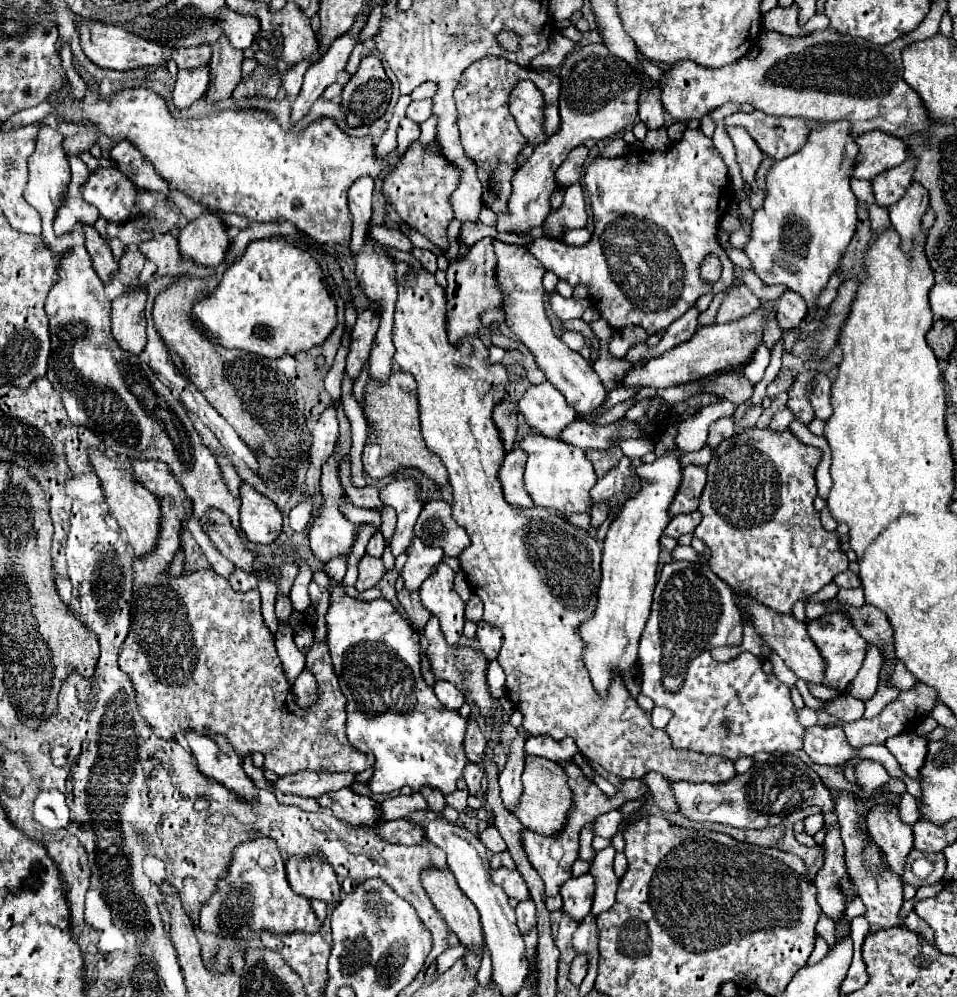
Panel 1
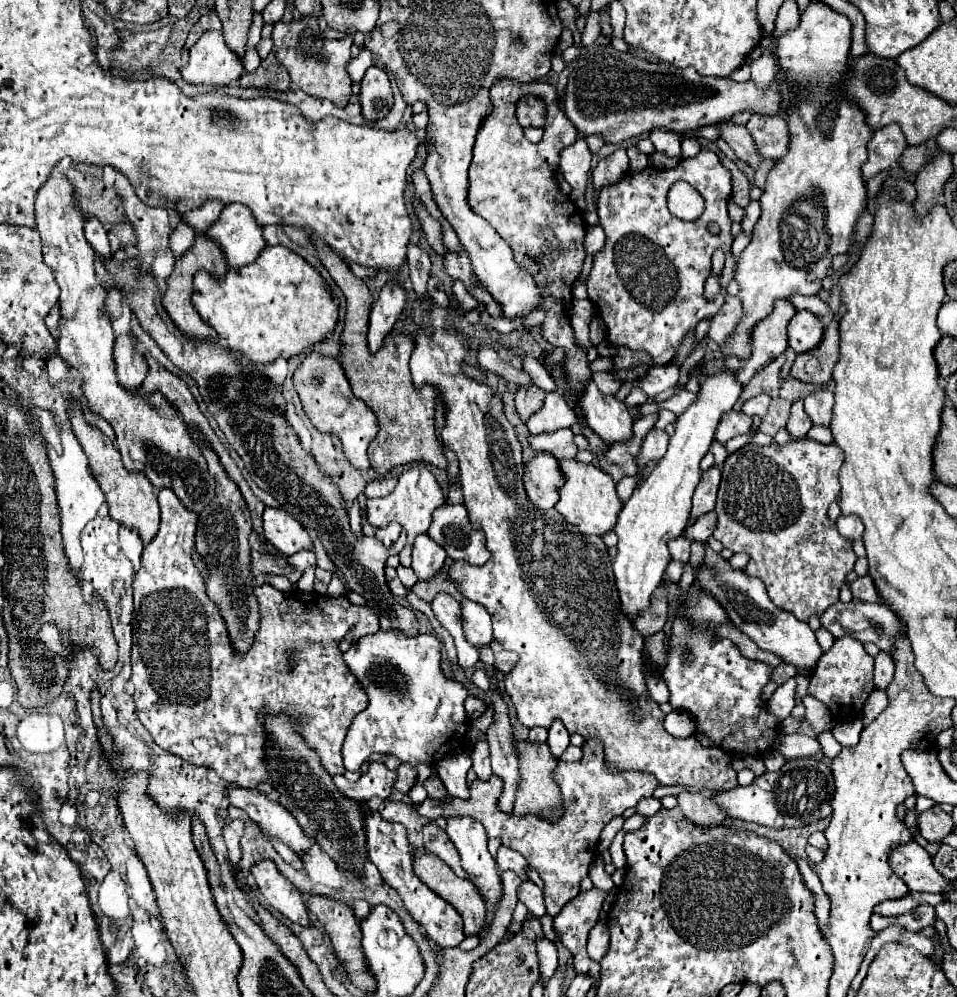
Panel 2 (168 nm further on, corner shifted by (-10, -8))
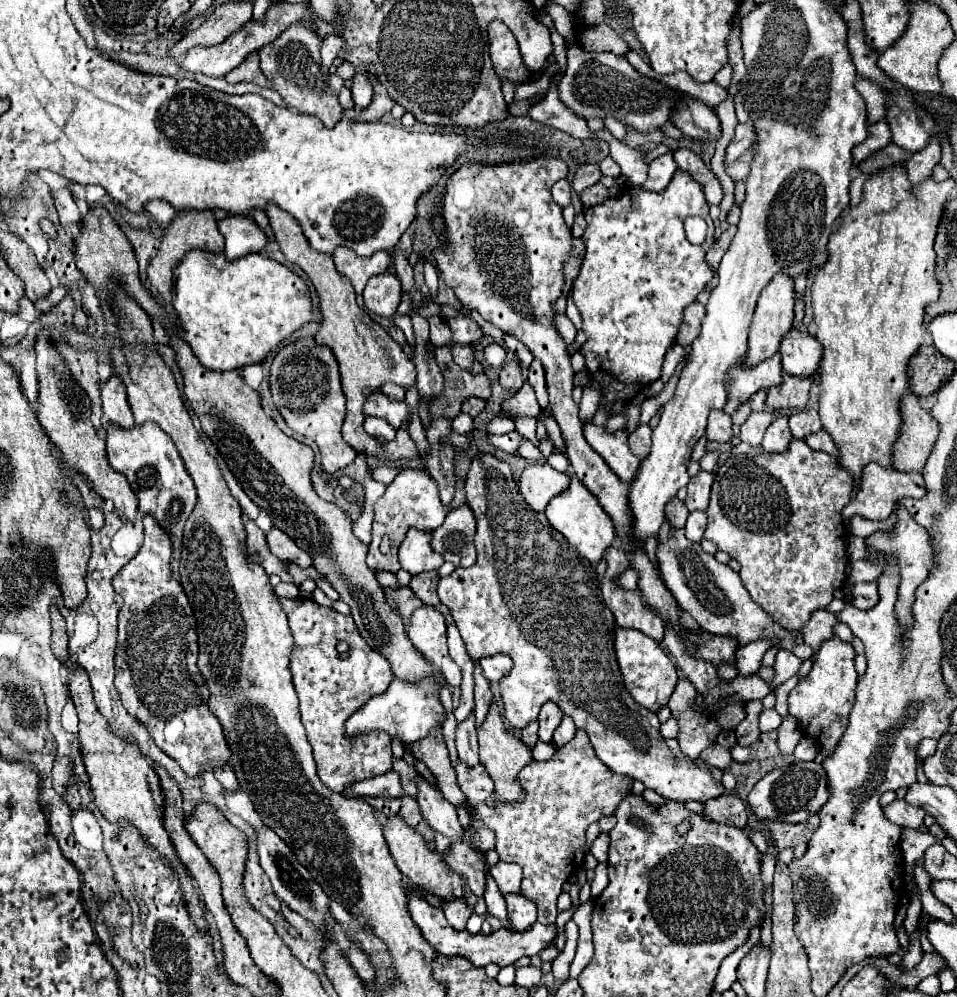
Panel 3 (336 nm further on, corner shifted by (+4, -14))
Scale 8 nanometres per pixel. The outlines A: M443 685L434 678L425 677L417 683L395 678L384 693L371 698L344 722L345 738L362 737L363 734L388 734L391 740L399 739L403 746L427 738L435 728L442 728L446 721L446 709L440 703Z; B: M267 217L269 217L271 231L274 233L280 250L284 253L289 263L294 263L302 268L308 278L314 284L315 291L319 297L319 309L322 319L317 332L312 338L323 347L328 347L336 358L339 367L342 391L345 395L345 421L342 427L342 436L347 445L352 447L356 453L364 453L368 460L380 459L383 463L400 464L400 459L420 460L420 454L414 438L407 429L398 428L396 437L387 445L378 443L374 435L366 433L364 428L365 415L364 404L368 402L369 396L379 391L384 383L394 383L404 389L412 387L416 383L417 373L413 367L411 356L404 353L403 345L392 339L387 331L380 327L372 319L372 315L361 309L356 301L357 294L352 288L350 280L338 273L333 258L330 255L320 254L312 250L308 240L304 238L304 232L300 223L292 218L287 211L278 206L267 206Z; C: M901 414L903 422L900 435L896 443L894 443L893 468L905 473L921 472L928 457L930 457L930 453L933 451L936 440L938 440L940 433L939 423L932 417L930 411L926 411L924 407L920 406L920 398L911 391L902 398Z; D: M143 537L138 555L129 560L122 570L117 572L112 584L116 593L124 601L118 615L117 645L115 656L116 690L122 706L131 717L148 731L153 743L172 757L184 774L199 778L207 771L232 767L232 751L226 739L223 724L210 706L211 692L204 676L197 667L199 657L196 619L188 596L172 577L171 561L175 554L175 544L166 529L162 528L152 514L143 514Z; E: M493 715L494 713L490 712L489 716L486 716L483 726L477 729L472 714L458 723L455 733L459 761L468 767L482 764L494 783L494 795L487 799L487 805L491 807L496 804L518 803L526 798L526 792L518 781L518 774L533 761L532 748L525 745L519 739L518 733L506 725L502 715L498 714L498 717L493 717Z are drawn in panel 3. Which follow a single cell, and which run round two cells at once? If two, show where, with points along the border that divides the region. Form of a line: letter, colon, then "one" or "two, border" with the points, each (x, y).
A: one
B: one
C: one
D: one
E: two, border (478, 729), (476, 731), (476, 739), (480, 763)

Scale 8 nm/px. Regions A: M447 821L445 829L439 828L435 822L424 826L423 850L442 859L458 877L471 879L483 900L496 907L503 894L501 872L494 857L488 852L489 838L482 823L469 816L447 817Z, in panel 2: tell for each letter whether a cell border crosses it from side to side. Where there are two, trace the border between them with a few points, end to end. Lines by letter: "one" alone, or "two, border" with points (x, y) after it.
A: two, border (445, 829), (449, 840), (457, 851), (461, 866), (468, 876)

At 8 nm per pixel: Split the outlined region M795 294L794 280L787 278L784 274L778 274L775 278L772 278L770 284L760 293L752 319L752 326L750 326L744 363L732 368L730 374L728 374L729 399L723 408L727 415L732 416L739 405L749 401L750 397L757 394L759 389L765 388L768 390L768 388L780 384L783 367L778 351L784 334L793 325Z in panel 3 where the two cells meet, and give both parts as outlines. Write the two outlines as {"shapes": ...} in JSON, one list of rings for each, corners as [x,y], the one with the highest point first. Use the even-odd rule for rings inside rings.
{"shapes":[[[[778,274],[775,278],[772,278],[770,284],[760,293],[752,319],[752,326],[750,326],[747,354],[744,358],[746,368],[757,367],[759,363],[766,362],[766,359],[770,359],[779,351],[784,334],[793,325],[795,294],[794,280],[787,278],[784,274]]],[[[778,352],[770,359],[766,359],[766,362],[759,363],[757,367],[746,368],[745,364],[741,363],[736,368],[732,368],[727,379],[729,399],[724,405],[724,412],[732,416],[739,405],[749,401],[759,389],[768,390],[780,384],[781,374],[783,367]]]]}

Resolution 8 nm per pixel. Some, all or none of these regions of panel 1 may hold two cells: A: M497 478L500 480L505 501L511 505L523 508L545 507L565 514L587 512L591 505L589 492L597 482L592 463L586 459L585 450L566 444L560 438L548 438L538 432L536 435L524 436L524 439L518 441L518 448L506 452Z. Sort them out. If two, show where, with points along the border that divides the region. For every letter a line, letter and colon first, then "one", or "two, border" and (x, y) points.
A: two, border (518, 448), (526, 456), (522, 481), (523, 487), (534, 506)

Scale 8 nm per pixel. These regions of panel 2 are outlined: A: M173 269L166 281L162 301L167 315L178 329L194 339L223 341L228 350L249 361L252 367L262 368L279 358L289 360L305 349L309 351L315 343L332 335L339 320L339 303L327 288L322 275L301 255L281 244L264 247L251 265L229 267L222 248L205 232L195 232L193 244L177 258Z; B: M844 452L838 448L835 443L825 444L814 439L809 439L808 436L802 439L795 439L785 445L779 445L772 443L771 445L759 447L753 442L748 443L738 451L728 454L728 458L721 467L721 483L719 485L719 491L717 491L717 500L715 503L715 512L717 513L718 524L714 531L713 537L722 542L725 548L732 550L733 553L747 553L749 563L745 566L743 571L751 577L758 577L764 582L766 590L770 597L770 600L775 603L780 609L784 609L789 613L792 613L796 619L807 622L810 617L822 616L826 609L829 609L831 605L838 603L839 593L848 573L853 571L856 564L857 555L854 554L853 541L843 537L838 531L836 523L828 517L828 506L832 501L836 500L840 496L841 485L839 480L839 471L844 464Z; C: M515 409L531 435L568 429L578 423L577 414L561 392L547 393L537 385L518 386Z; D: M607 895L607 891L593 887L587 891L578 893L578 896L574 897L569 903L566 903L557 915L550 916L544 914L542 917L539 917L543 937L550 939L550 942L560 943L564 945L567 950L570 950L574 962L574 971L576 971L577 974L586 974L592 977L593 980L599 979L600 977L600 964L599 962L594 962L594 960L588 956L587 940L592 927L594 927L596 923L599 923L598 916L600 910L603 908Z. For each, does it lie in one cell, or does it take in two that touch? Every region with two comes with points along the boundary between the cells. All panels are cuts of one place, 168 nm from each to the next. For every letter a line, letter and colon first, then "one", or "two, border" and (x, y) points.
A: two, border (229, 267), (220, 279), (201, 269), (194, 274), (192, 280), (192, 306), (218, 338)
B: one
C: two, border (547, 393), (542, 398), (541, 407), (525, 422)
D: two, border (553, 916), (551, 922), (558, 942)

